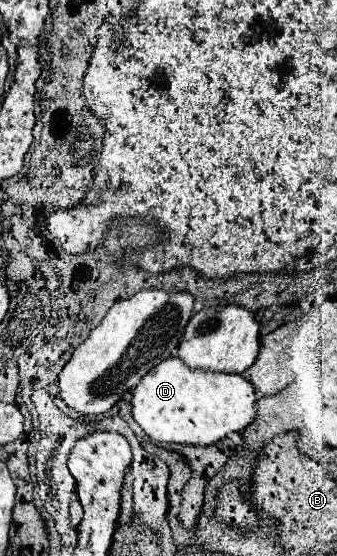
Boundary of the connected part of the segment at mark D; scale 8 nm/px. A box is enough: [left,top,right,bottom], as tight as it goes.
[131,358,255,446]

